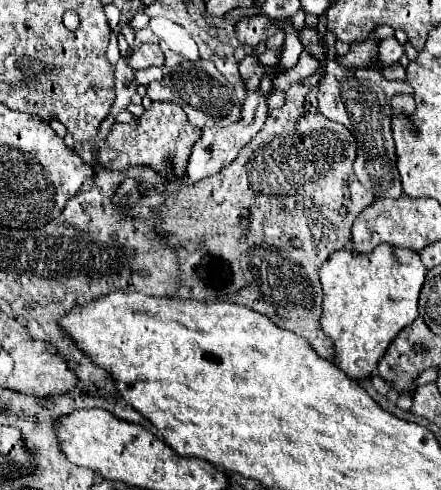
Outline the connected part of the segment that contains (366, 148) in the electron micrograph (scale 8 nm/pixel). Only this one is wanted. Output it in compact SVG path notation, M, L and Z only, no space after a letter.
M339 60L325 62L325 72L319 82L317 102L319 112L329 120L343 124L357 140L357 158L353 162L353 170L357 180L371 190L377 198L399 198L401 180L397 172L397 156L395 156L395 142L391 130L391 98L395 94L413 94L413 88L407 82L387 80L385 76L379 78L375 70L343 70Z

